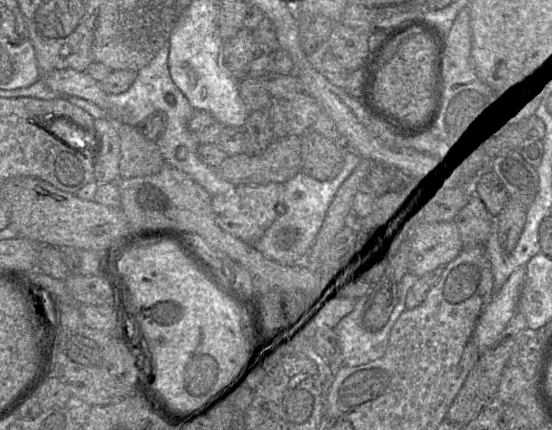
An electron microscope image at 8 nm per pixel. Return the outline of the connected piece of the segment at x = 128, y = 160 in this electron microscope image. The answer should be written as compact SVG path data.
M116 123L120 138L119 177L129 179L158 173L164 159L155 143L145 139L135 128Z

